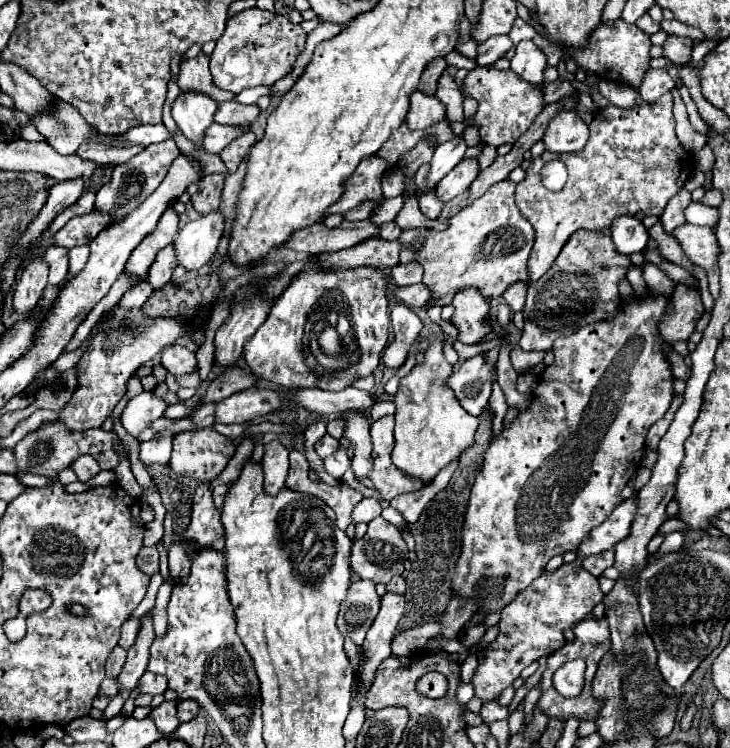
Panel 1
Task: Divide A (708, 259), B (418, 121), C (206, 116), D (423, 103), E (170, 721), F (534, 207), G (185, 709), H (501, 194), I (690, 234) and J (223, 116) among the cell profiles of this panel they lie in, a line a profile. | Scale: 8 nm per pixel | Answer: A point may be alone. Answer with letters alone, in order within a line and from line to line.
A I
B D
C
E
F
G
H
J

